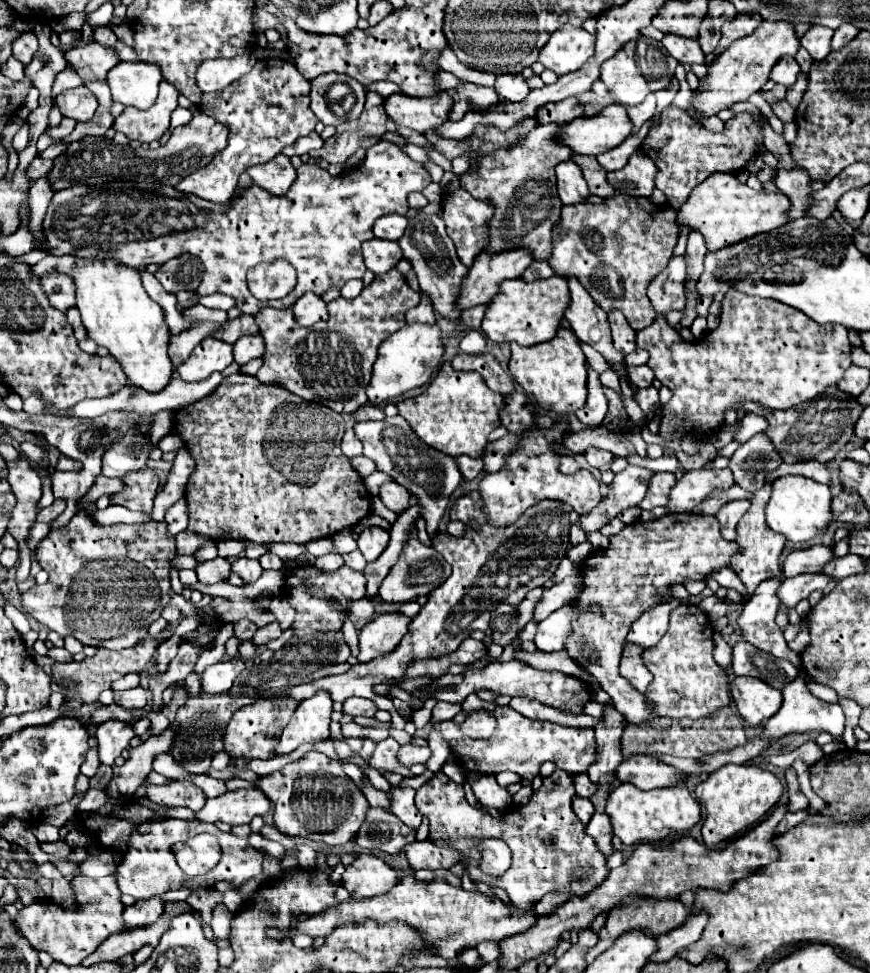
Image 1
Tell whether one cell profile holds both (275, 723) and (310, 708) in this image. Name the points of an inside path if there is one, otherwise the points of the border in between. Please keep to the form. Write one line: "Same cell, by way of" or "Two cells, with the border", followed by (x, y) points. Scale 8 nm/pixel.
Two cells, with the border (274, 756), (273, 753), (277, 743), (280, 741), (283, 729), (293, 718), (298, 704)

